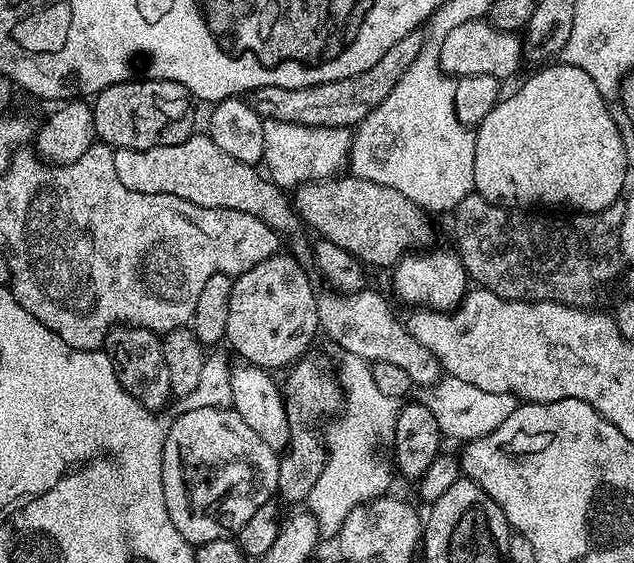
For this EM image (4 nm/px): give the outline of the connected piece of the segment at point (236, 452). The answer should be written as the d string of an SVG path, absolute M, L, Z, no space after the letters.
M206 407L186 409L174 420L170 420L167 440L163 450L161 481L165 489L165 505L177 533L194 537L219 537L231 527L231 515L246 517L257 513L261 505L272 502L279 489L279 455L243 426L241 417L231 407Z

